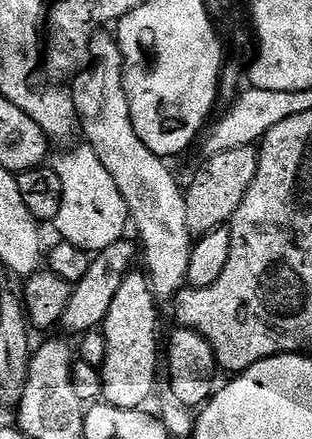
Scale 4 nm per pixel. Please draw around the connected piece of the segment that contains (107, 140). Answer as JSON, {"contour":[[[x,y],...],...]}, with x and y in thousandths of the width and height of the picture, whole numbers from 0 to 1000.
{"contour":[[[321,68],[288,98],[288,134],[234,185],[231,216],[250,244],[256,296],[272,326],[333,369],[333,387],[359,396],[359,415],[385,433],[417,478],[423,519],[442,526],[449,565],[468,572],[468,610],[494,681],[554,686],[571,663],[599,654],[603,588],[615,540],[603,524],[603,469],[587,421],[545,394],[529,362],[503,355],[436,305],[423,260],[397,205],[397,141],[375,89],[349,71]]]}

